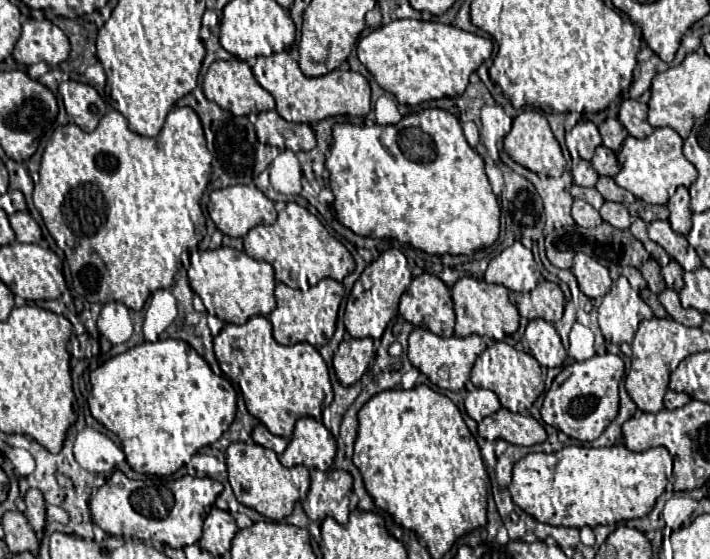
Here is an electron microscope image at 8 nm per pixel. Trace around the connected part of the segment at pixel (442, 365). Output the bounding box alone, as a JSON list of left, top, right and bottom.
[409,328,487,390]

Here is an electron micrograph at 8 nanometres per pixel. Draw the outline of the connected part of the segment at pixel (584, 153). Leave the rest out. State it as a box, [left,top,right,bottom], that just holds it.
[567,120,601,160]

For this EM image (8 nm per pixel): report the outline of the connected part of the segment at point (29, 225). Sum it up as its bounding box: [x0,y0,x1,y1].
[9,212,41,244]

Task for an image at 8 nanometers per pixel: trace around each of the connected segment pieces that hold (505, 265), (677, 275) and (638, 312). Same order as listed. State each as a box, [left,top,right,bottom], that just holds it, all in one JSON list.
[[485,240,540,292],[661,260,683,292],[599,276,653,344]]

